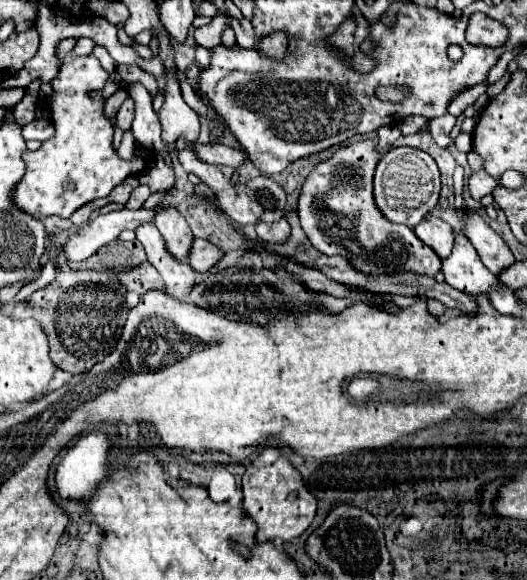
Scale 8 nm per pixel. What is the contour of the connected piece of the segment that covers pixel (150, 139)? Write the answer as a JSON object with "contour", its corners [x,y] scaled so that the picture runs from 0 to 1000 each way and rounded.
{"contour":[[[252,143],[245,147],[245,166],[256,176],[256,202],[249,219],[256,229],[256,243],[275,253],[294,253],[294,260],[302,260],[309,253],[309,243],[302,205],[287,181],[287,160],[268,143]]]}

